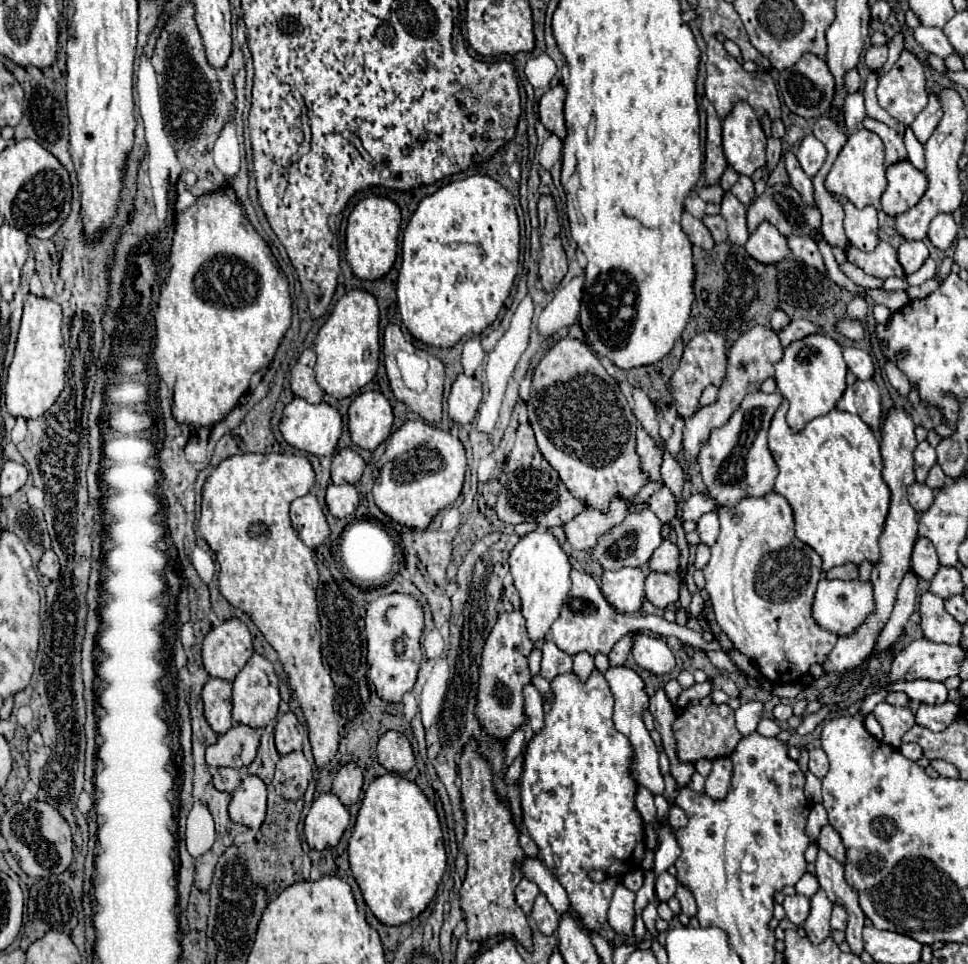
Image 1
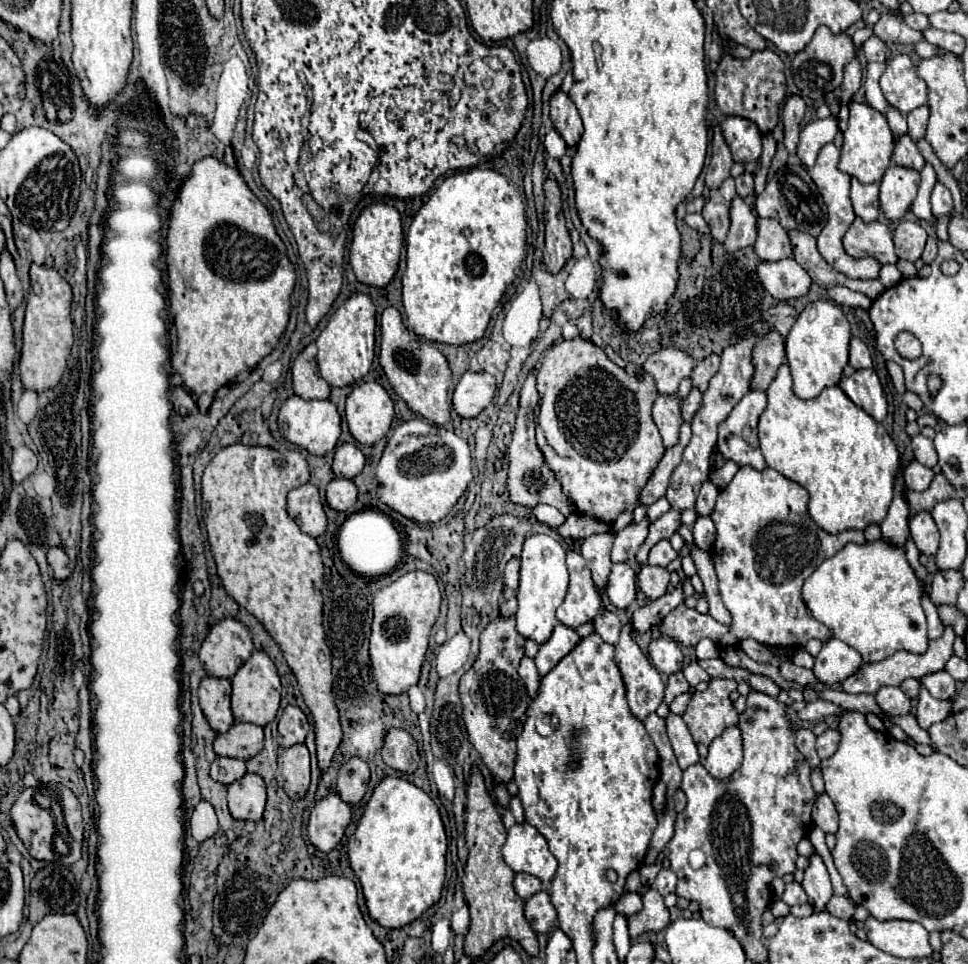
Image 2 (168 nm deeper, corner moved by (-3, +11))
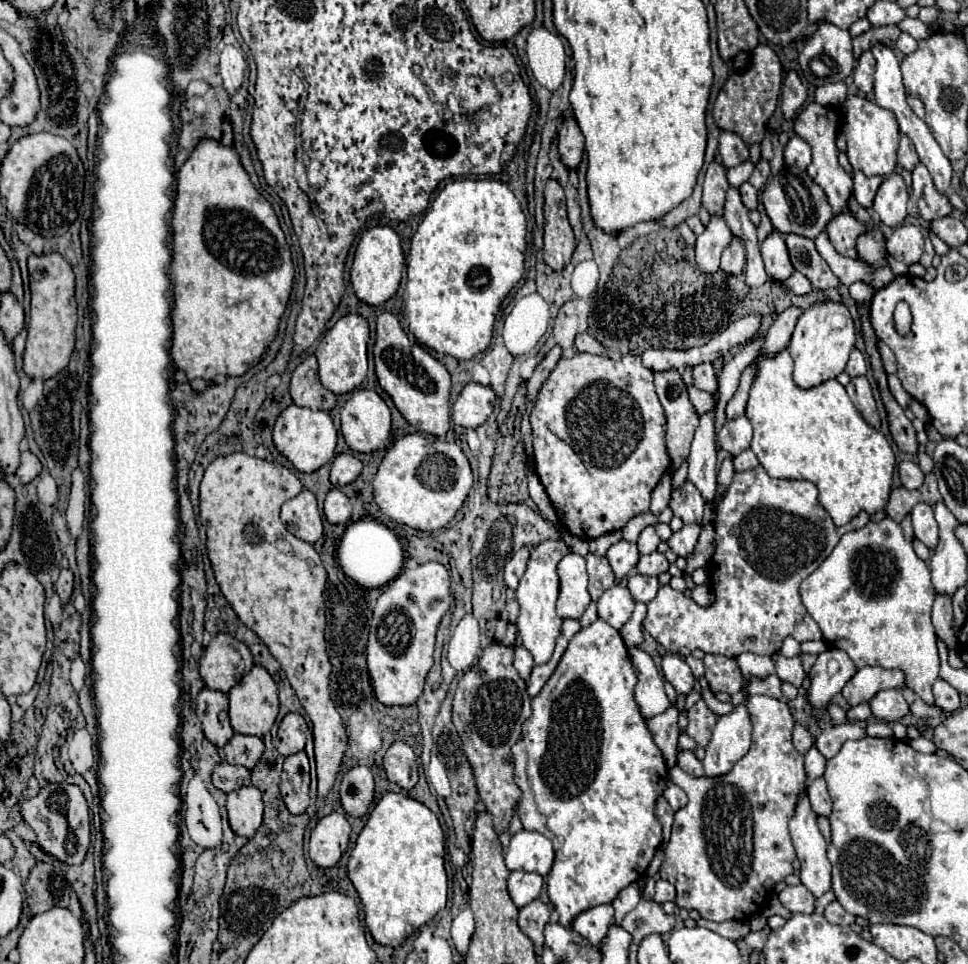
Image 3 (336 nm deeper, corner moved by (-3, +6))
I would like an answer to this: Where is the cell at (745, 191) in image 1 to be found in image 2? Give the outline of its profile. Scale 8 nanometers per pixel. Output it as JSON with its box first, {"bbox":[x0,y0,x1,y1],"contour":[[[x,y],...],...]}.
{"bbox":[736,173,754,199],"contour":[[[742,173],[740,177],[736,177],[736,191],[742,199],[746,199],[750,193],[754,193],[754,175]]]}

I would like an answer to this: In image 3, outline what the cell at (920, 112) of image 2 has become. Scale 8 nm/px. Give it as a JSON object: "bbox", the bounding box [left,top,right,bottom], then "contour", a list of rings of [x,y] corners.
{"bbox":[898,134,918,170],"contour":[[[902,134],[898,148],[898,166],[912,170],[916,164],[918,164],[918,154],[914,150],[914,144],[910,142],[910,138],[906,138],[906,134]]]}

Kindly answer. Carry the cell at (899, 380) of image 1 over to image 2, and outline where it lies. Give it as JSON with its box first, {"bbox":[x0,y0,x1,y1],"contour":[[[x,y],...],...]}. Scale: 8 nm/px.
{"bbox":[886,361,906,395],"contour":[[[888,361],[888,363],[886,363],[886,367],[888,367],[890,379],[892,379],[892,383],[894,383],[894,389],[902,395],[902,393],[906,391],[906,387],[904,387],[904,375],[902,375],[902,369],[900,369],[894,361]]]}

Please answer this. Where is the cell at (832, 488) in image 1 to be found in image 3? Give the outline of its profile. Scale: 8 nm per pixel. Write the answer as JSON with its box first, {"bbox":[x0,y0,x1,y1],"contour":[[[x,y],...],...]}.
{"bbox":[746,350,896,526],"contour":[[[788,350],[780,352],[776,358],[762,358],[758,360],[758,374],[750,390],[746,416],[754,426],[752,452],[758,456],[764,470],[772,478],[794,478],[816,484],[820,492],[820,506],[830,514],[836,526],[848,524],[862,510],[868,514],[876,514],[878,510],[886,508],[894,482],[896,456],[886,436],[880,430],[872,428],[854,408],[852,400],[848,398],[844,386],[838,384],[838,380],[802,390],[792,380],[792,360]]]}

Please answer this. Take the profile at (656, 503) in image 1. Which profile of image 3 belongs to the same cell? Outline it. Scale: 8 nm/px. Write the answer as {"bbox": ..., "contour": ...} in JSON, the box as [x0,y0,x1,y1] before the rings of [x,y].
{"bbox":[636,526,660,554],"contour":[[[646,526],[646,528],[642,530],[642,534],[640,534],[640,538],[638,538],[636,544],[638,544],[640,554],[650,554],[650,552],[654,552],[654,550],[658,548],[658,544],[660,544],[660,538],[658,538],[654,526]]]}

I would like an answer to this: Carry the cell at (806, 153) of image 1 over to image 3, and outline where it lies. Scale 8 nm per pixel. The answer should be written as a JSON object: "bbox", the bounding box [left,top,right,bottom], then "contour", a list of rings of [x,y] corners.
{"bbox":[784,136,812,170],"contour":[[[794,136],[784,148],[784,158],[788,166],[798,166],[800,170],[806,170],[812,162],[812,150],[806,140],[802,140],[800,136]]]}

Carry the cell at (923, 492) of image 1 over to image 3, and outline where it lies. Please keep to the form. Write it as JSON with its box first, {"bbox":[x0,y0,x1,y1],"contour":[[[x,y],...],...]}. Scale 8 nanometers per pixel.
{"bbox":[898,460,924,490],"contour":[[[904,460],[898,464],[898,474],[902,480],[902,486],[908,490],[918,490],[924,484],[924,472],[918,468],[916,462]]]}

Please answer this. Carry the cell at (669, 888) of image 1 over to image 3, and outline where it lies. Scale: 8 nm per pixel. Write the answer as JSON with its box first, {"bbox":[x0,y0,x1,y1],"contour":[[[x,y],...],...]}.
{"bbox":[654,880,676,904],"contour":[[[658,880],[658,882],[656,882],[654,900],[656,900],[658,904],[664,904],[664,902],[668,902],[668,900],[674,900],[674,896],[676,896],[676,890],[674,890],[674,886],[672,886],[670,882],[666,882],[666,880]]]}

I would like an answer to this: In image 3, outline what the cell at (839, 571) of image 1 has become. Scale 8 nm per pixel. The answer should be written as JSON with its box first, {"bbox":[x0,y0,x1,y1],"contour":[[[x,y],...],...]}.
{"bbox":[642,466,868,658],"contour":[[[762,466],[736,472],[716,512],[716,550],[708,566],[714,604],[700,608],[683,592],[676,592],[670,586],[660,586],[656,598],[648,604],[648,614],[642,626],[668,652],[676,652],[680,656],[688,656],[696,648],[704,650],[706,654],[720,654],[728,658],[736,658],[742,652],[776,654],[786,636],[792,636],[798,642],[822,640],[818,624],[812,620],[800,600],[800,582],[830,556],[846,532],[860,530],[868,522],[868,514],[858,514],[858,518],[846,526],[834,526],[826,510],[818,506],[818,488],[808,480],[776,480],[770,478]]]}

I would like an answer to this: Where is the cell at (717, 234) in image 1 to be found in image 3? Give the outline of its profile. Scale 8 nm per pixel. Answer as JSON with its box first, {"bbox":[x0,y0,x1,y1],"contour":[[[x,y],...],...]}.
{"bbox":[696,214,734,274],"contour":[[[720,214],[710,216],[710,222],[708,222],[704,234],[700,234],[696,240],[696,262],[702,272],[710,274],[710,272],[718,270],[720,254],[730,244],[732,238],[734,238],[734,234],[728,228],[724,216],[720,216]]]}

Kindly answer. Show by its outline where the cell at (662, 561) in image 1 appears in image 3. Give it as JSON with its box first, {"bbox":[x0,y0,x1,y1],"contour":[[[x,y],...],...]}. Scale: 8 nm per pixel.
{"bbox":[636,550,670,576],"contour":[[[656,550],[648,556],[640,556],[636,570],[644,576],[660,576],[662,572],[668,572],[668,566],[670,566],[670,562],[666,560],[666,556]]]}

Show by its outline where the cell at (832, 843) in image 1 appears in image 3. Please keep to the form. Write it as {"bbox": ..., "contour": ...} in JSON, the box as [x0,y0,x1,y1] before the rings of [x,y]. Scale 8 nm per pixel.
{"bbox":[808,778,832,816],"contour":[[[822,778],[808,784],[808,800],[810,800],[816,816],[830,816],[832,802],[830,802],[830,794],[826,790],[826,782]]]}

